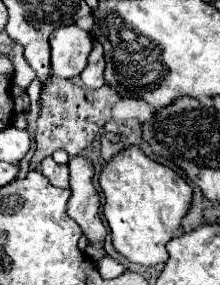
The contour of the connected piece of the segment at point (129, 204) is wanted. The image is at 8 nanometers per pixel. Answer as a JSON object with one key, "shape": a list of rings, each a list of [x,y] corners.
{"shape":[[[130,146],[106,164],[100,174],[100,188],[106,196],[104,216],[112,230],[114,248],[134,264],[166,264],[166,244],[188,214],[192,186],[170,166],[154,162],[138,146]]]}

